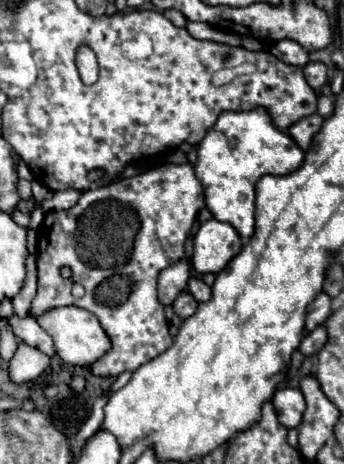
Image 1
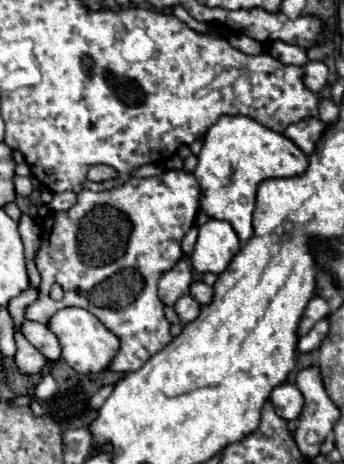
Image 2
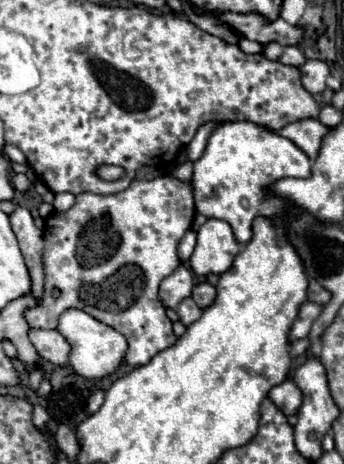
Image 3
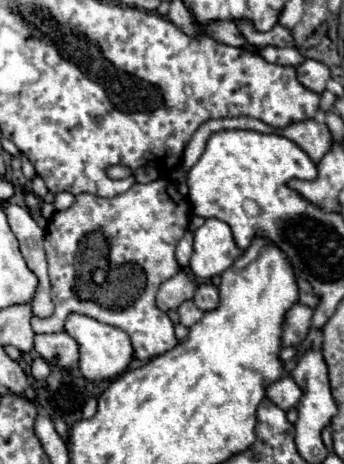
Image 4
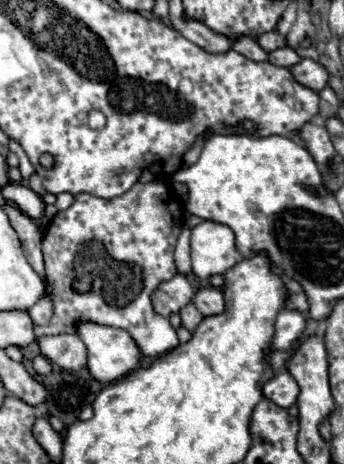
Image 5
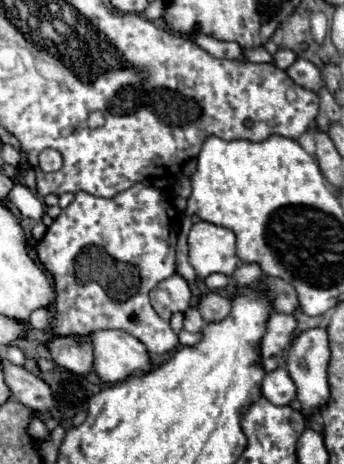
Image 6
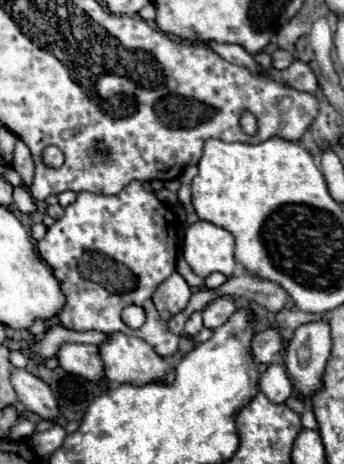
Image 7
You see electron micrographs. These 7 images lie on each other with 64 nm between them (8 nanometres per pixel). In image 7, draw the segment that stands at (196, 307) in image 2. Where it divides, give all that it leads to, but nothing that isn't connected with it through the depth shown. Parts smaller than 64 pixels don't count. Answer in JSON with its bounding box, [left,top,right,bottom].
[186,312,202,336]

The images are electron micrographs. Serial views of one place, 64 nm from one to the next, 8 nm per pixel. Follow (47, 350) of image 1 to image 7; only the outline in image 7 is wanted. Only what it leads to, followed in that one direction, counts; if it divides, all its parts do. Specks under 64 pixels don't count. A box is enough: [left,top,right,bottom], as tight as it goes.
[56,344,104,380]

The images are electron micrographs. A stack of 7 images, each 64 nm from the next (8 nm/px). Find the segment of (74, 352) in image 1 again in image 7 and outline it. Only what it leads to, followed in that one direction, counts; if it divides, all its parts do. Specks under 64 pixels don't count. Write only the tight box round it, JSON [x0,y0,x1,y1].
[98,332,174,384]

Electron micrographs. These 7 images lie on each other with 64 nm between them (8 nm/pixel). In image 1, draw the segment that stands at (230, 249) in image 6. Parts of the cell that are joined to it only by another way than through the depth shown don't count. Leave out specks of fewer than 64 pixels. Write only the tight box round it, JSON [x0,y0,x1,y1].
[192,218,242,274]

